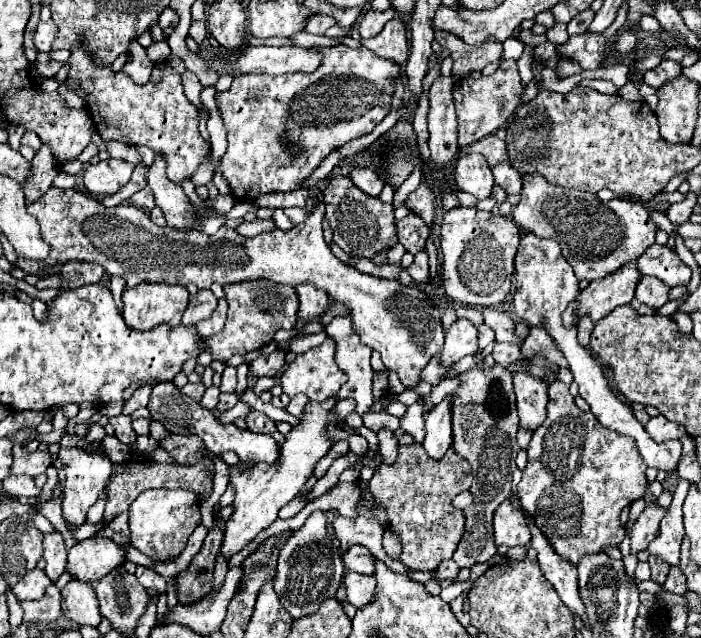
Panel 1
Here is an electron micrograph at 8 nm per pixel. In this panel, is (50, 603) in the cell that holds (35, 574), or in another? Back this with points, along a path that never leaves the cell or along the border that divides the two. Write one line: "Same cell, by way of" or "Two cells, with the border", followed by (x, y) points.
Two cells, with the border (19, 600), (25, 601), (41, 599), (44, 596), (46, 589), (51, 584)

